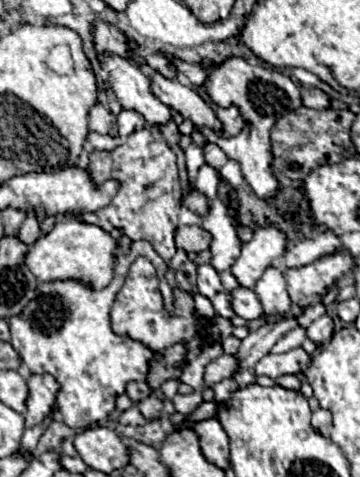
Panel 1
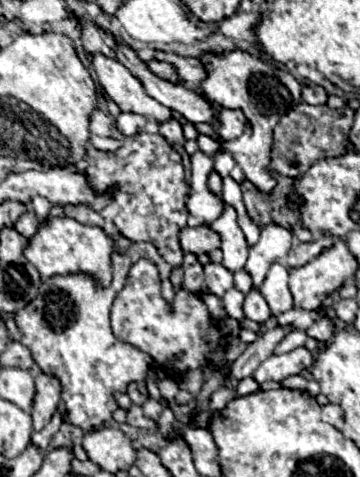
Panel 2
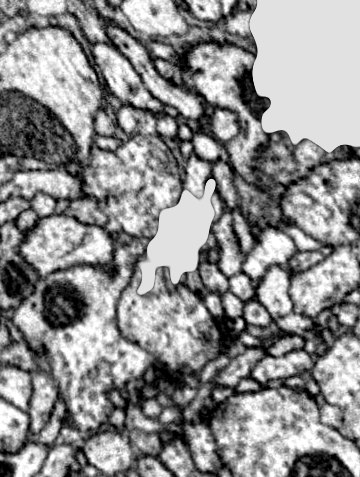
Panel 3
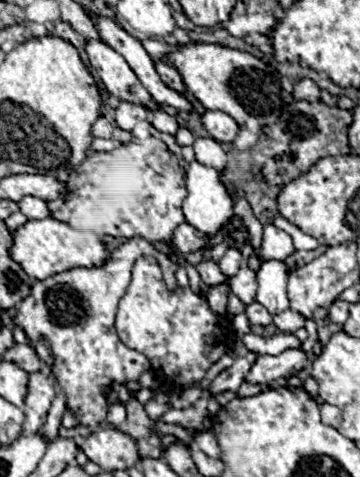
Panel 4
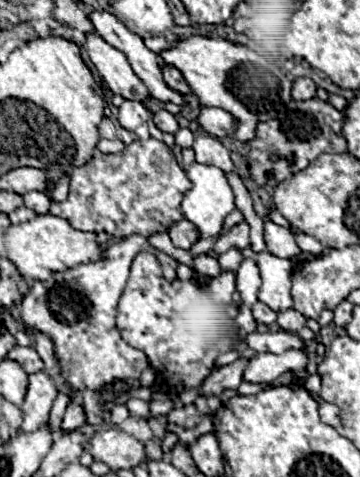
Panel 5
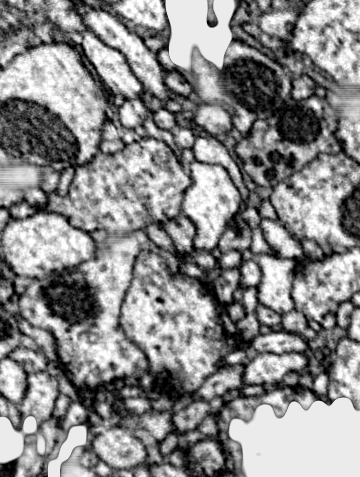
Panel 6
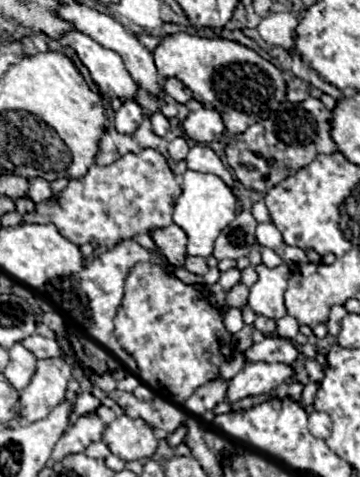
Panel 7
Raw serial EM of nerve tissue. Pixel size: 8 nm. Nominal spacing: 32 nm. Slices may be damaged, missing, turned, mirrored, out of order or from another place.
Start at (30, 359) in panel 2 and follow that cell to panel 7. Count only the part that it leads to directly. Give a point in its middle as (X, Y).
(44, 348)

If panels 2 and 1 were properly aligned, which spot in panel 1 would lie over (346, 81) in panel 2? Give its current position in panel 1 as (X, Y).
(343, 82)

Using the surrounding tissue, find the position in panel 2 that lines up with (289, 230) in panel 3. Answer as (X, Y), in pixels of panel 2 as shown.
(289, 224)

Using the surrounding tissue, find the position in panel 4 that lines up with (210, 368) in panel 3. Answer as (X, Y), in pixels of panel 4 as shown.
(210, 370)

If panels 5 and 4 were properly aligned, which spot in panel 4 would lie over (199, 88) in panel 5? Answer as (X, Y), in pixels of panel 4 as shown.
(197, 90)

